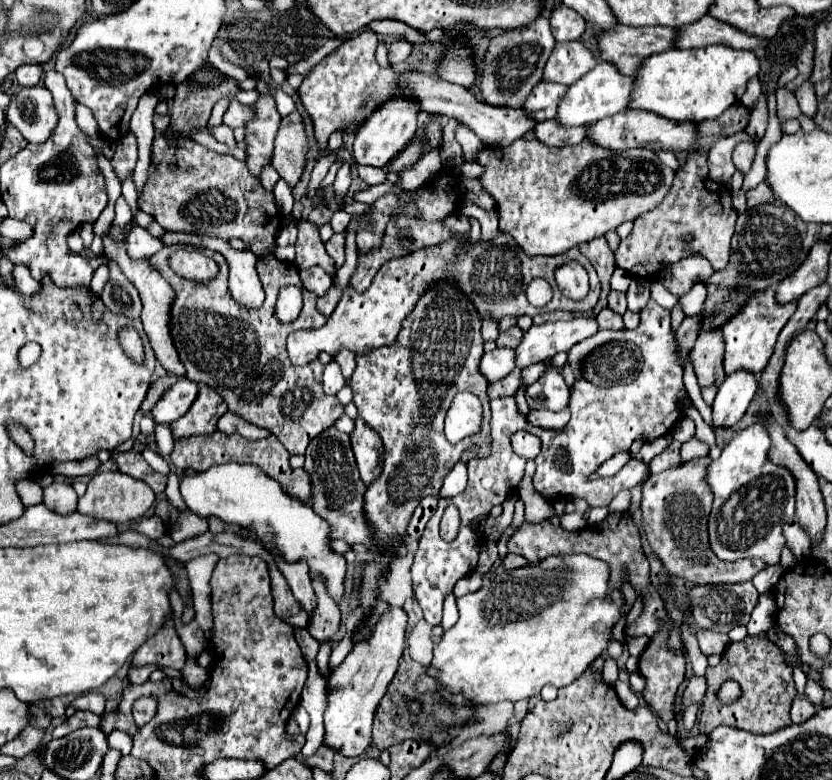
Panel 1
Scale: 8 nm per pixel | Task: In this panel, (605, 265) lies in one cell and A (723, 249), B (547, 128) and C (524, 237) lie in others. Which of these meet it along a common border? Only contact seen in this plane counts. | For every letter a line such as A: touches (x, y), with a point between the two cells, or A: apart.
A: touches (614, 259)
B: apart
C: touches (591, 240)

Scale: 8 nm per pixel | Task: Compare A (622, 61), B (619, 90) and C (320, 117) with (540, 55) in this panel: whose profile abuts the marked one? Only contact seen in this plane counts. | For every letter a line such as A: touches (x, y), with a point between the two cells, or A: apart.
A: apart
B: apart
C: touches (498, 106)

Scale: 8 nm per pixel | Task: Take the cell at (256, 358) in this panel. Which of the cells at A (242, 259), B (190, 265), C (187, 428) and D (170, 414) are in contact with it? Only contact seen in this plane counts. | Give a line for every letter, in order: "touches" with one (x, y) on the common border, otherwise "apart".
A: touches (229, 277)
B: touches (190, 279)
C: touches (218, 394)
D: touches (193, 380)

